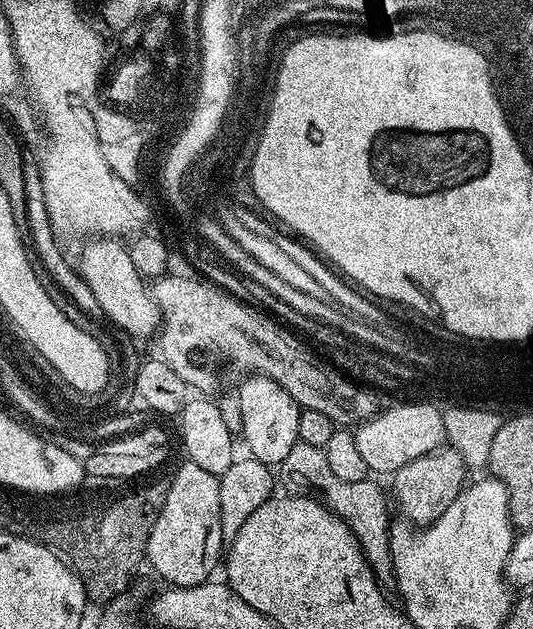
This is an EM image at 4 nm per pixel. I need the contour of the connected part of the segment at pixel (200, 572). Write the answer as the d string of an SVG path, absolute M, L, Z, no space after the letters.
M186 462L175 485L170 487L166 505L149 537L155 574L174 587L193 587L209 582L212 570L221 566L226 540L220 520L220 481L217 476Z

